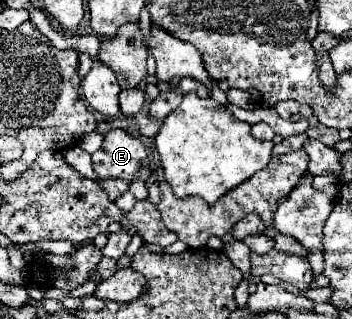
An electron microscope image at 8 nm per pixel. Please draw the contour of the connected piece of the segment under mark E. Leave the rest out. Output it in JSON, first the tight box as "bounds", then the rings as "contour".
{"bounds":[93,129,149,179],"contour":[[[111,129],[99,151],[93,155],[93,169],[101,179],[149,179],[149,159],[145,145],[123,129]]]}

